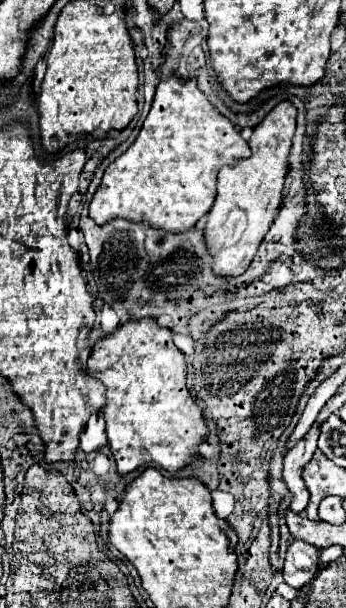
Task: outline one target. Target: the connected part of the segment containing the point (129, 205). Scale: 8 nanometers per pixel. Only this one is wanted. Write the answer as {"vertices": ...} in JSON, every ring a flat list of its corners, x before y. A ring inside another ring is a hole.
{"vertices":[[178,77,162,81,156,89,152,109,144,121,144,127,132,147,118,157,102,177,102,185,94,193,90,203,90,217,104,225,112,219,130,219,132,223,146,223,162,231,188,231,200,217,204,217,216,199,216,173,222,165,234,165,240,159,250,157,248,143,240,137,240,131,222,117,208,101,208,97,198,89,194,79,186,83]]}

